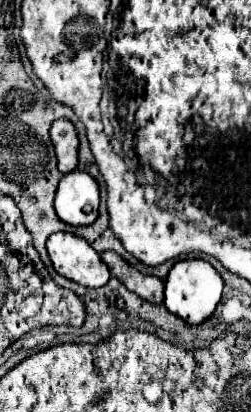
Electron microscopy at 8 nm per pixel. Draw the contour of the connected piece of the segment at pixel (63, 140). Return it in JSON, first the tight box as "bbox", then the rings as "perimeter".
{"bbox":[50,120,78,174],"perimeter":[[[54,120],[50,128],[50,140],[54,144],[58,170],[60,174],[68,174],[78,164],[78,136],[70,120]]]}

